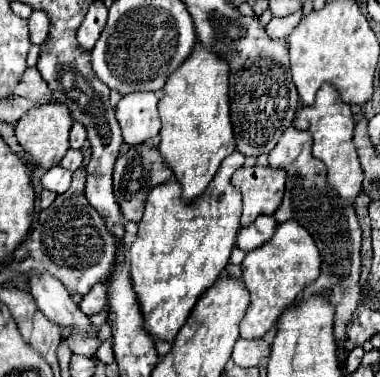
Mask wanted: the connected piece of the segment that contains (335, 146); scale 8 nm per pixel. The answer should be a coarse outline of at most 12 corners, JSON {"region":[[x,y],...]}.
{"region":[[324,85],[294,123],[312,131],[326,183],[354,207],[364,171],[354,115]]}

